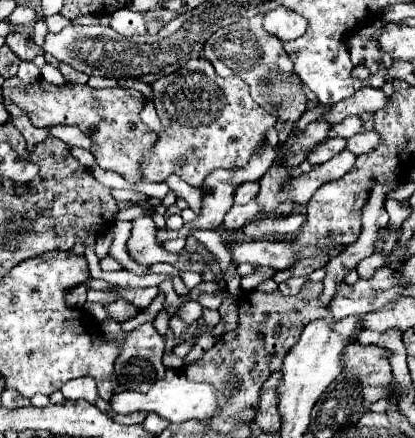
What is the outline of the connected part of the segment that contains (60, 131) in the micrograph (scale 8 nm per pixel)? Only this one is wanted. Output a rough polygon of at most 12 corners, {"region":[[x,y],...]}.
{"region":[[53,126],[49,136],[67,146],[91,148],[87,138],[75,126]]}

